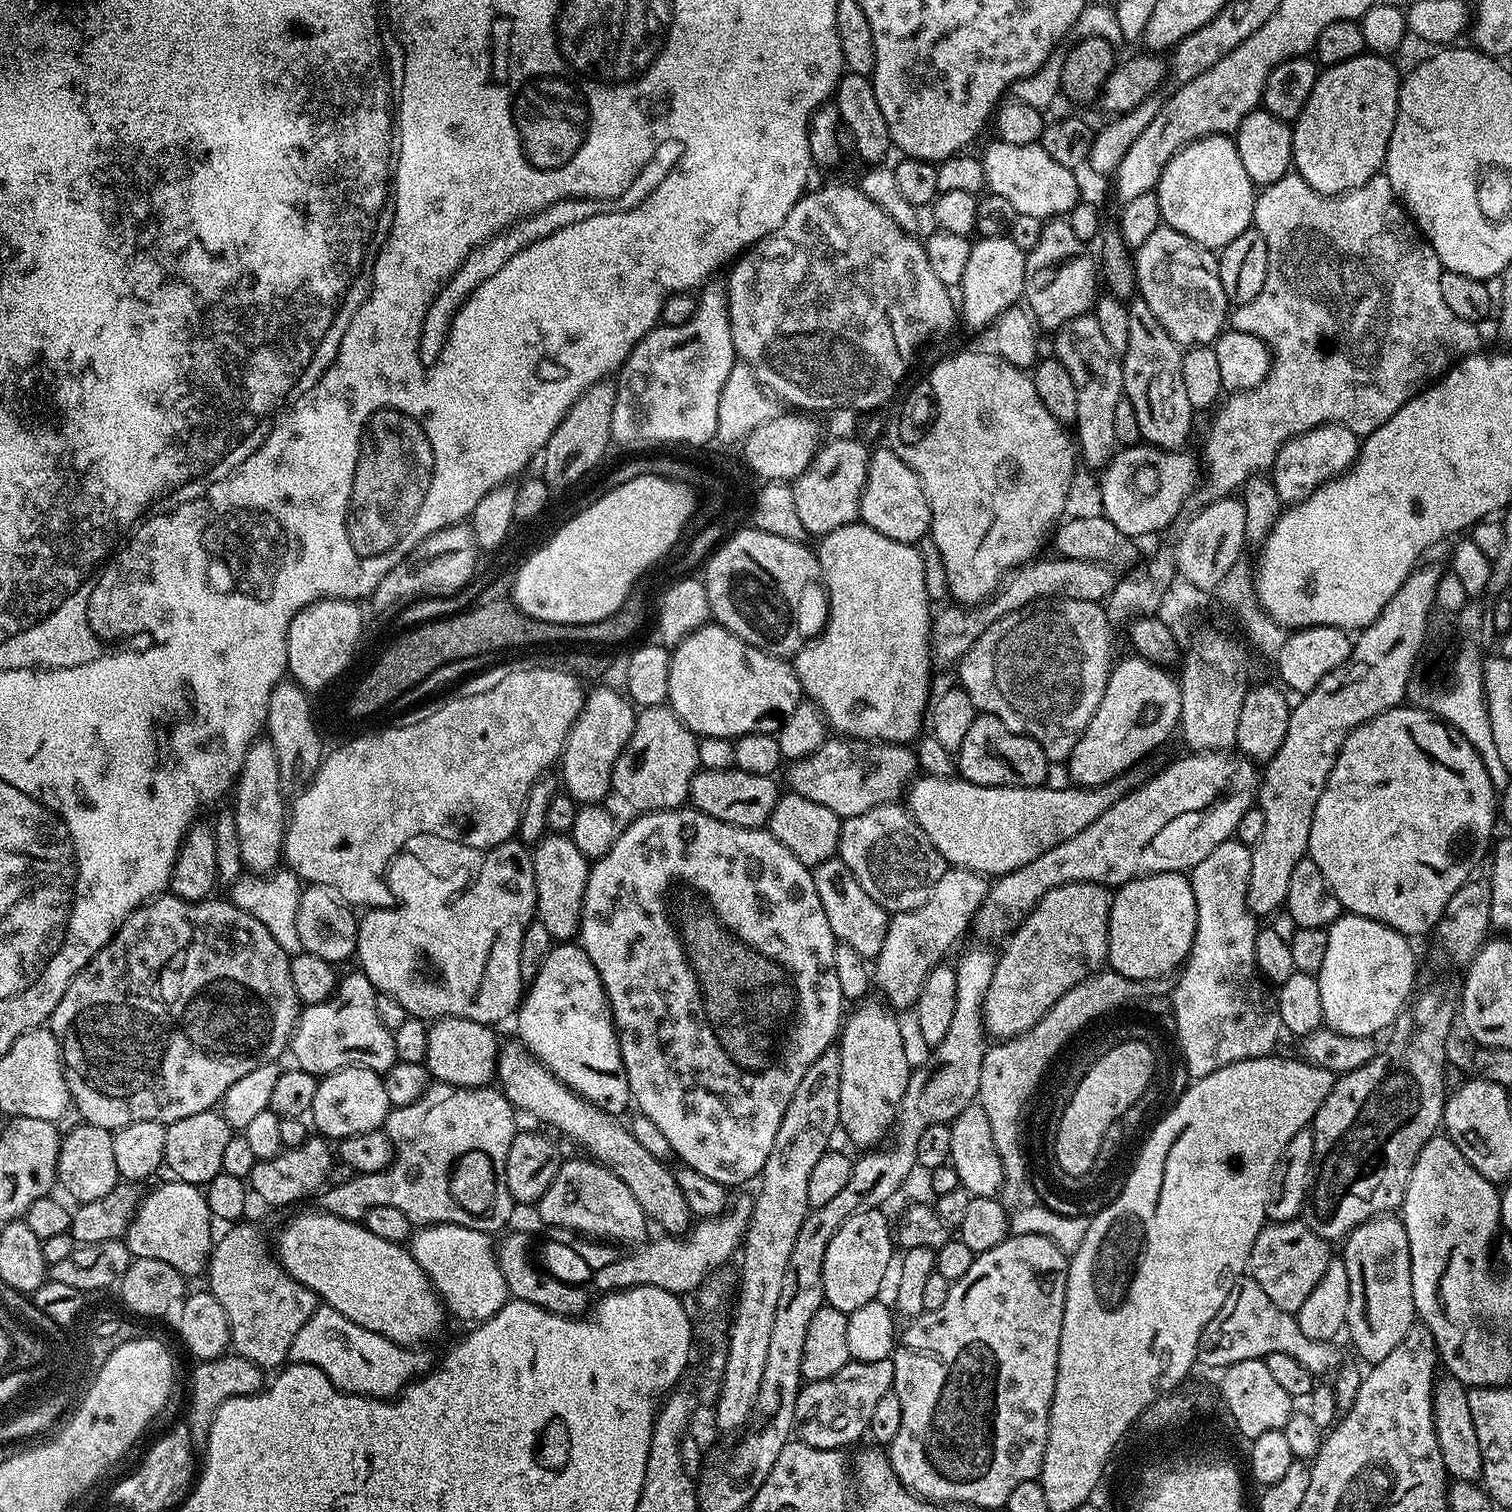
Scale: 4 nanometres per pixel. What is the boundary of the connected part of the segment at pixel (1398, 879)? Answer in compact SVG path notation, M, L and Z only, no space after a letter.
M1408 707L1391 708L1389 712L1378 714L1370 722L1355 728L1346 738L1334 762L1334 770L1328 775L1326 786L1318 798L1314 822L1310 822L1308 856L1314 862L1314 866L1322 870L1322 878L1326 878L1330 890L1334 890L1345 913L1377 920L1390 926L1395 932L1401 932L1403 936L1415 938L1424 936L1427 932L1429 935L1435 929L1436 923L1446 910L1446 902L1454 898L1458 886L1462 886L1462 882L1471 878L1483 860L1485 863L1494 840L1492 827L1498 824L1498 792L1492 787L1492 779L1490 774L1486 774L1486 766L1482 766L1482 758L1478 758L1478 750L1474 750L1474 746L1470 746L1470 742L1466 742L1466 738L1462 738L1458 730L1454 730L1439 716L1432 715L1431 711L1423 707L1422 709Z

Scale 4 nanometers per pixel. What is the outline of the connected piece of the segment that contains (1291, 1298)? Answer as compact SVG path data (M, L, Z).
M1303 1219L1278 1220L1265 1223L1264 1228L1254 1238L1254 1246L1250 1250L1247 1271L1250 1279L1258 1282L1266 1293L1266 1298L1278 1306L1278 1310L1296 1313L1310 1298L1310 1290L1318 1286L1318 1278L1326 1270L1326 1266L1334 1259L1329 1241L1323 1240L1310 1226L1304 1224Z

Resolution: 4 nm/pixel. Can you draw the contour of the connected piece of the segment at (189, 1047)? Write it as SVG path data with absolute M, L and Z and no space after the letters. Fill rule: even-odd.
M161 894L148 901L142 908L136 908L122 922L120 929L113 934L110 942L106 946L102 946L102 950L98 950L98 954L92 956L92 961L80 971L74 979L68 984L66 994L62 994L62 1002L58 1002L58 1006L54 1010L50 1027L54 1038L60 1047L60 1057L64 1063L64 1077L68 1083L68 1095L71 1103L74 1105L74 1112L80 1115L79 1119L86 1124L94 1126L102 1126L109 1130L119 1130L130 1126L134 1122L158 1122L162 1125L170 1125L178 1122L182 1118L190 1118L190 1114L202 1114L203 1112L211 1112L223 1101L226 1090L230 1090L230 1086L234 1086L234 1082L238 1082L238 1078L243 1078L245 1074L250 1074L250 1070L258 1070L258 1066L263 1064L271 1064L279 1061L279 1056L285 1055L286 1049L289 1047L292 1031L296 1028L296 1022L300 1018L302 1005L298 994L294 990L294 982L290 979L290 957L287 952L282 950L282 946L278 946L278 942L274 942L270 930L266 930L266 926L262 926L262 922L258 922L258 918L254 918L250 914L246 914L246 910L242 910L238 906L232 904L231 899L216 900L217 898L209 898L206 900L183 900L171 894Z

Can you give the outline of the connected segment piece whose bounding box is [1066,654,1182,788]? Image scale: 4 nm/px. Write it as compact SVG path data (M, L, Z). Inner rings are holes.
M1135 654L1129 655L1129 660L1124 660L1115 665L1111 674L1108 676L1108 681L1106 682L1106 694L1102 694L1102 702L1098 702L1098 710L1094 710L1094 718L1090 718L1090 726L1086 726L1086 730L1082 734L1082 738L1078 738L1078 742L1074 746L1074 750L1068 755L1066 761L1066 767L1068 767L1068 772L1073 776L1075 783L1077 785L1086 787L1086 788L1098 788L1101 784L1109 784L1114 778L1123 776L1125 774L1131 773L1132 768L1135 766L1139 760L1144 760L1152 751L1155 750L1159 744L1164 744L1168 739L1171 738L1172 732L1177 731L1178 725L1180 723L1180 711L1182 710L1182 698L1180 697L1180 682L1175 675L1172 676L1167 667L1153 664L1151 660L1144 659L1143 656L1137 656Z

